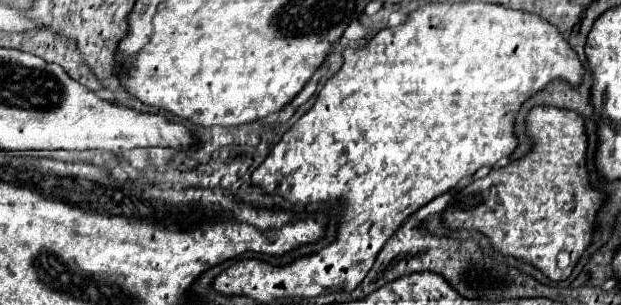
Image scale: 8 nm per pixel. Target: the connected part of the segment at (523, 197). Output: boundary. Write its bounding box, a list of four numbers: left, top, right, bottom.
[441,107,605,281]

